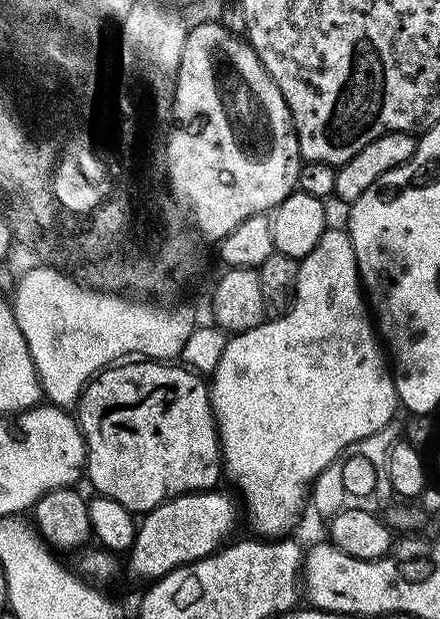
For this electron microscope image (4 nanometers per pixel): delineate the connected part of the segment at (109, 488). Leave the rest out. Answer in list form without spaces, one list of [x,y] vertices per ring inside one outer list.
[[[150,359],[115,363],[87,382],[77,402],[78,425],[87,445],[86,480],[91,480],[96,494],[111,497],[135,515],[150,513],[163,502],[185,493],[214,490],[219,473],[221,477],[221,442],[211,412],[208,382],[190,368],[182,368]]]

